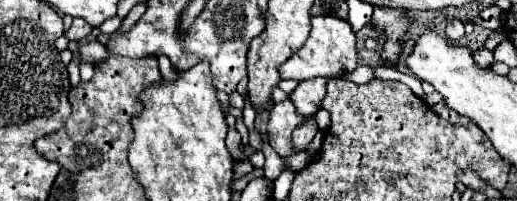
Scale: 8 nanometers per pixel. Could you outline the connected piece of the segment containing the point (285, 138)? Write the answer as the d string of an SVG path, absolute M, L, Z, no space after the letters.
M290 99L282 103L274 103L268 113L268 143L280 157L288 157L294 153L292 149L292 131L298 123L304 123L308 117L302 117L294 111L294 103Z

